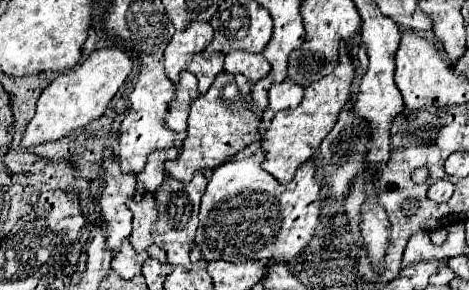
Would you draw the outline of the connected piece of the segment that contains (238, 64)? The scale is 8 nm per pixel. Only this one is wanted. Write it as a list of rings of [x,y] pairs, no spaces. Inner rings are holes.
[[[234,51],[226,55],[224,59],[224,71],[228,73],[242,73],[248,77],[248,81],[256,83],[270,71],[270,63],[264,59],[262,53],[250,53],[250,51]]]

